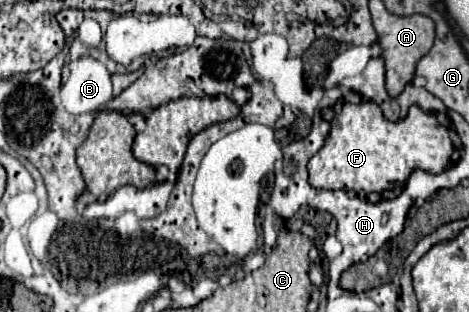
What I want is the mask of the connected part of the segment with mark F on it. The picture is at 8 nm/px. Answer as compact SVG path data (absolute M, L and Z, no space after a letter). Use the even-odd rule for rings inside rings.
M372 101L360 105L344 103L342 111L330 121L330 135L324 147L310 159L310 185L318 189L346 189L356 193L382 193L392 183L406 183L414 169L442 173L452 155L448 129L438 123L434 113L424 113L418 105L402 121L388 121Z

